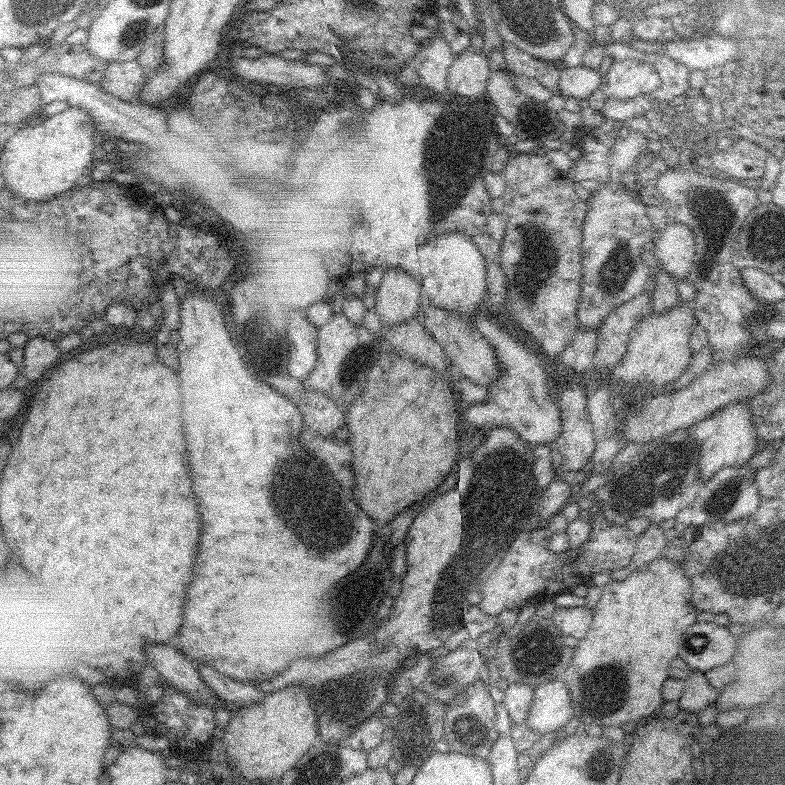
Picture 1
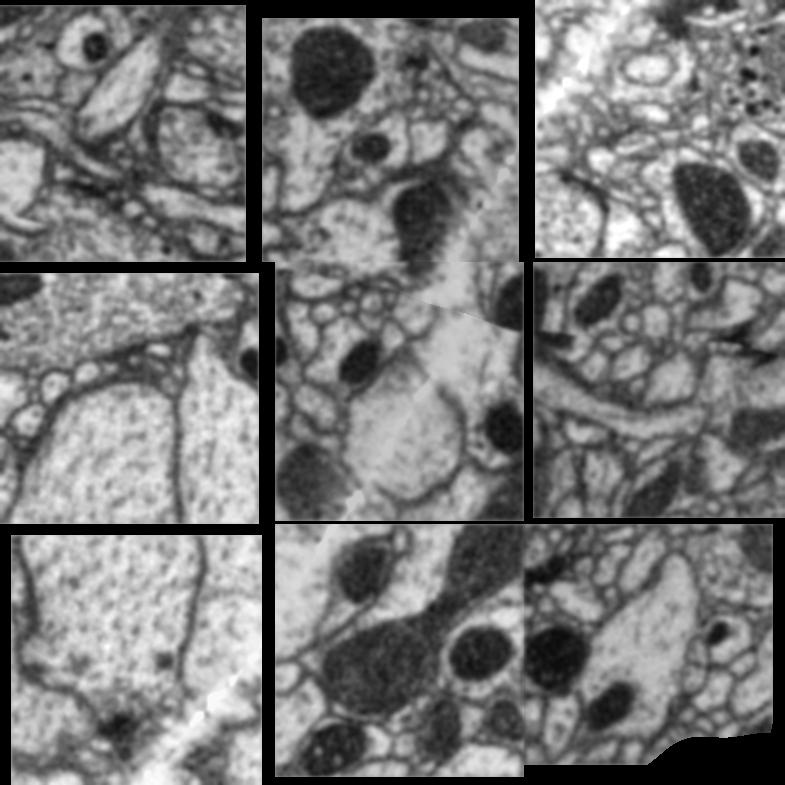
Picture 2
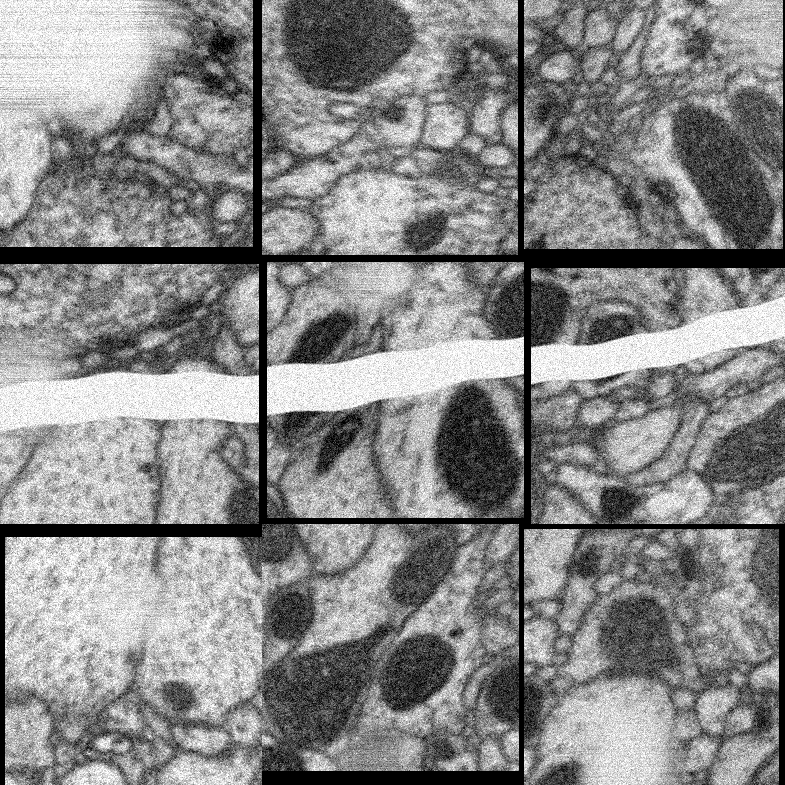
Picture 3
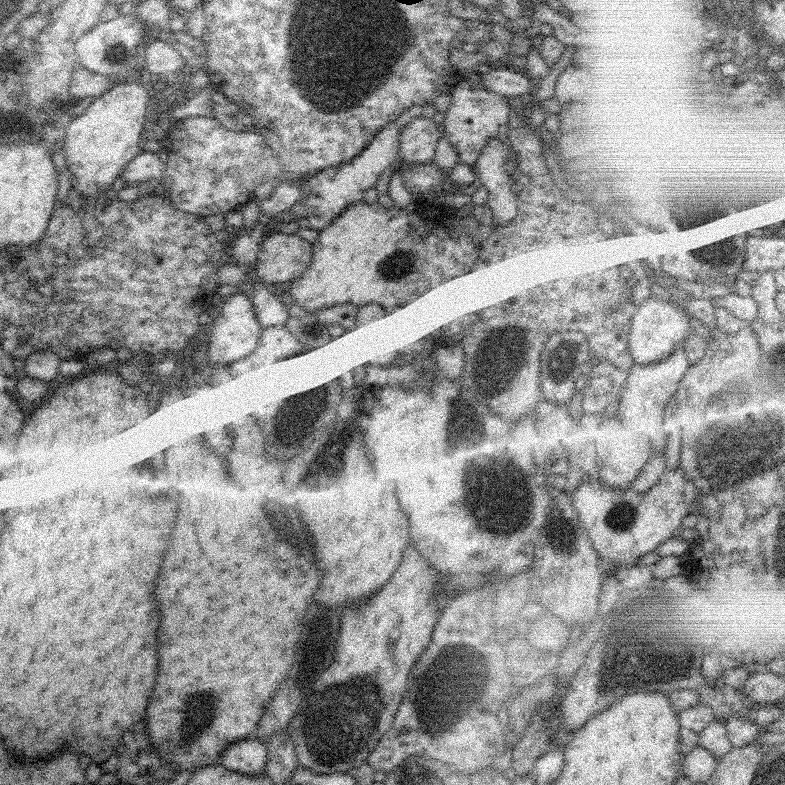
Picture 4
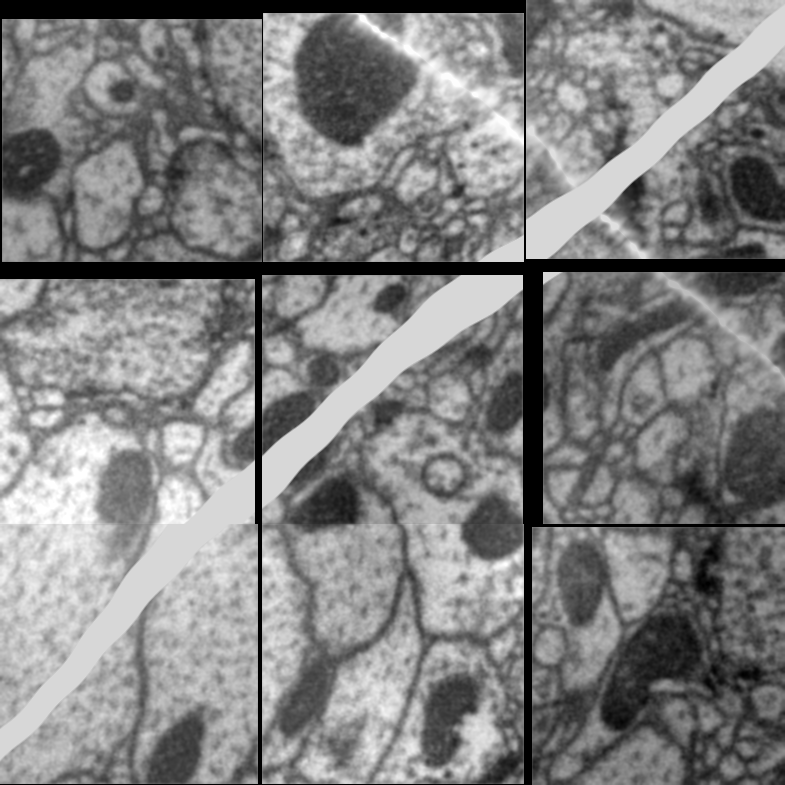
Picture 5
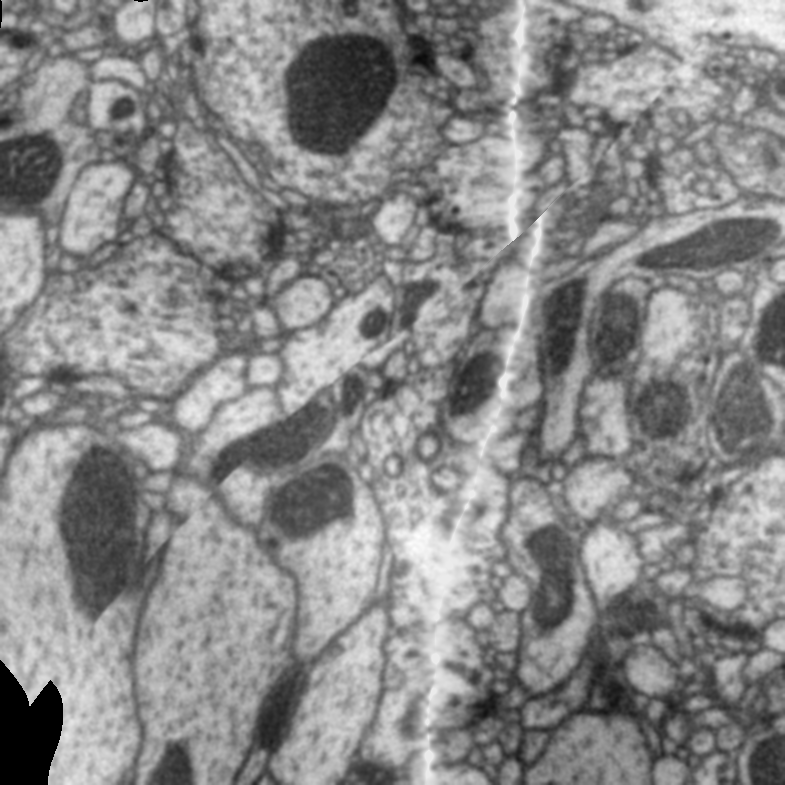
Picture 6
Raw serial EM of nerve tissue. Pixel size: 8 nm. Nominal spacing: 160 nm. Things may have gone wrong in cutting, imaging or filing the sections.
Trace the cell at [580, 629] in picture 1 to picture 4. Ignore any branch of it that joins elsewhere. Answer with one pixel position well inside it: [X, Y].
[550, 634]

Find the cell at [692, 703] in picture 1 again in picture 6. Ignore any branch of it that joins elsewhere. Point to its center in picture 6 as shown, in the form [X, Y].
[669, 775]

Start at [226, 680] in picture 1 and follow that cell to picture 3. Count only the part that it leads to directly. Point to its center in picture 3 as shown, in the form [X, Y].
[246, 722]

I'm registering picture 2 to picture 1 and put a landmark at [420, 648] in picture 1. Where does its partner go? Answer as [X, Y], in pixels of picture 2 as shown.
[448, 615]

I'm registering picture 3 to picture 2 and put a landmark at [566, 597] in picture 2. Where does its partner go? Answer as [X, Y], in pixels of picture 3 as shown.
[535, 638]

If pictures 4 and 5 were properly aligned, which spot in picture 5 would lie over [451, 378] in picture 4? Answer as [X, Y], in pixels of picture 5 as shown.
[476, 400]

